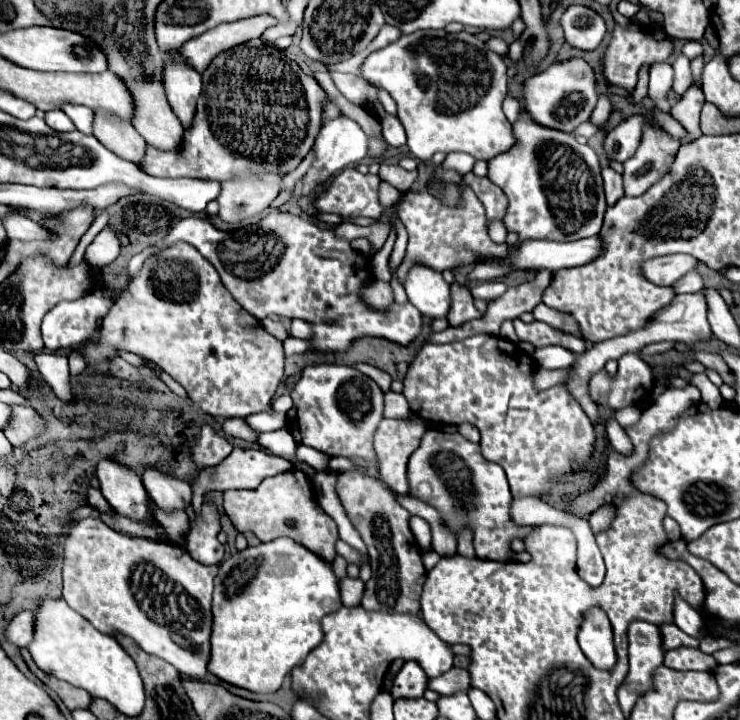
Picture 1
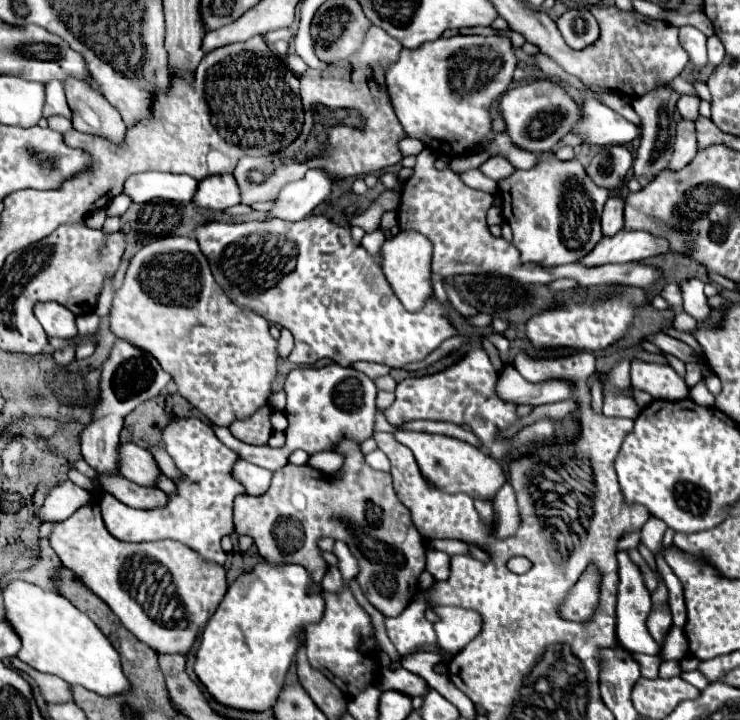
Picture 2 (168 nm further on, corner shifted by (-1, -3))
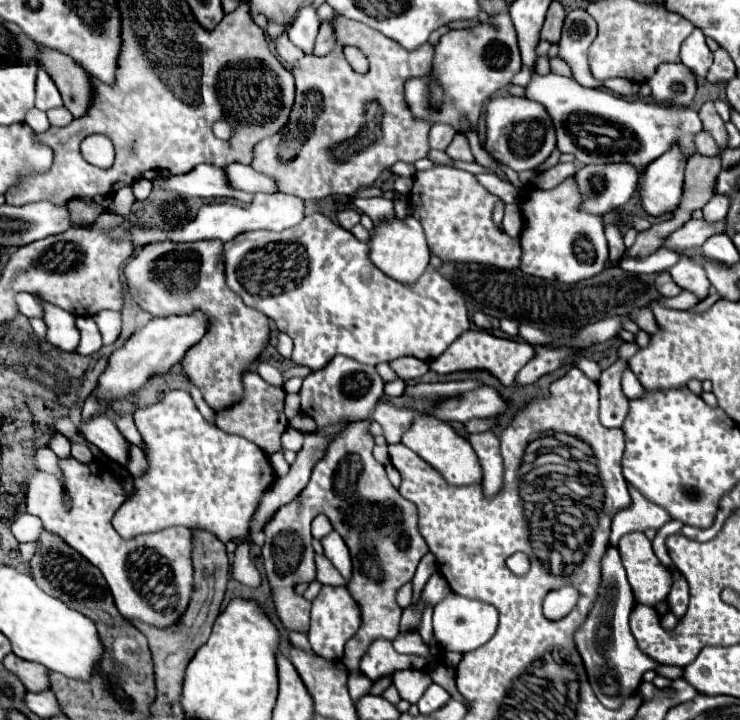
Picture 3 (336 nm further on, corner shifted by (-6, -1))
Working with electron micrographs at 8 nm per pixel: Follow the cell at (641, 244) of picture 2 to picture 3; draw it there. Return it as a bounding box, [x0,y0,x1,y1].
[662,219,724,251]

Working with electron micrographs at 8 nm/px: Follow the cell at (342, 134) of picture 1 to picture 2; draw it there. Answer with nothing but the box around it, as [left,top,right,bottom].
[269,169,331,221]

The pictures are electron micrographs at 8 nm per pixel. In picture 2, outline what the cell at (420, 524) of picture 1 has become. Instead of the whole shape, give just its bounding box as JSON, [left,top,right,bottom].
[427,551,449,581]

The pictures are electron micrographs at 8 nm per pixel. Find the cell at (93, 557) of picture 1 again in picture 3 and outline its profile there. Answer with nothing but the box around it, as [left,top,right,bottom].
[28,457,192,629]

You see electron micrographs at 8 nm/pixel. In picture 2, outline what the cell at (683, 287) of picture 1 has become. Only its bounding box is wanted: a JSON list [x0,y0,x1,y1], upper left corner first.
[661,283,683,309]

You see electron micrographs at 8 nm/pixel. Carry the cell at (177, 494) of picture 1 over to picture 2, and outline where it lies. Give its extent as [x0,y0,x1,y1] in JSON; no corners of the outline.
[119,443,159,487]

